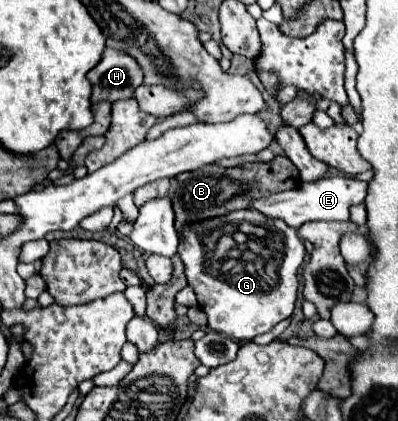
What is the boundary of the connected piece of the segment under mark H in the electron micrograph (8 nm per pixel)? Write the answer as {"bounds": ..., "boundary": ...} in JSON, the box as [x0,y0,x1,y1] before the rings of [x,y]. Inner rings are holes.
{"bounds":[88,49,142,101],"boundary":[[[106,49],[100,63],[88,73],[92,83],[92,101],[130,99],[134,89],[142,83],[140,65],[130,55],[116,49]]]}

